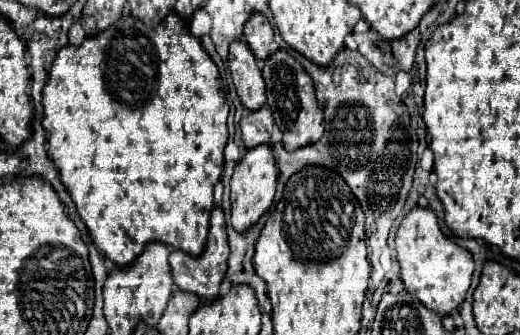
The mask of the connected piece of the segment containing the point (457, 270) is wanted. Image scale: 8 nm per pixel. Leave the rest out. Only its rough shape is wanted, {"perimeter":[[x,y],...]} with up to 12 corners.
{"perimeter":[[412,208],[394,242],[404,288],[436,314],[464,302],[472,254]]}

